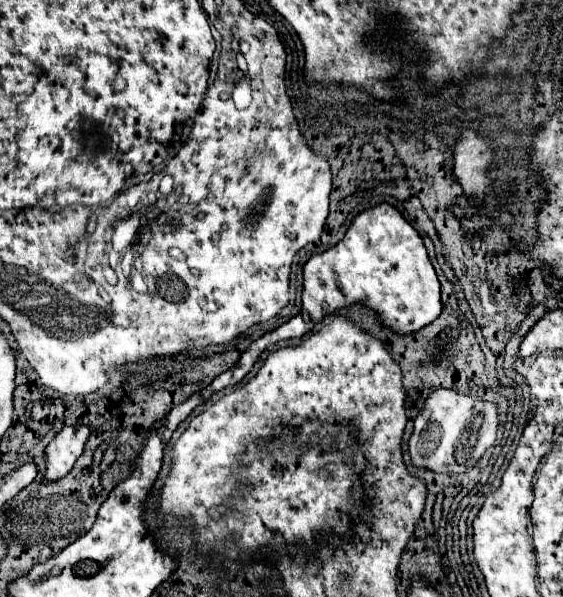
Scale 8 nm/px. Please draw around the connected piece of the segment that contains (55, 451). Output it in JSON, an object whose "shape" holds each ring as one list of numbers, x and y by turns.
{"shape":[[66,426,46,446,46,472,42,482,56,482,64,478,74,462,82,456,84,444,90,436,88,426]]}

